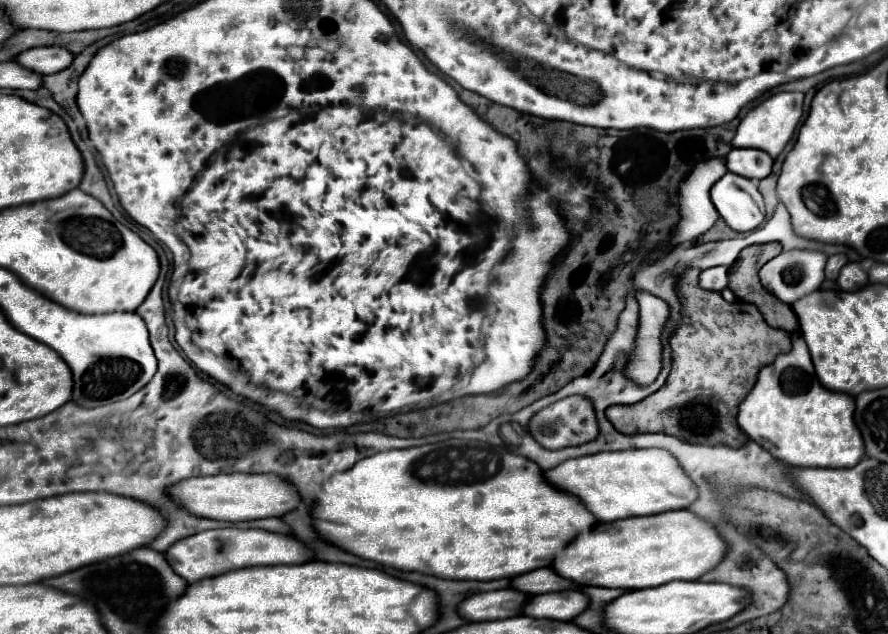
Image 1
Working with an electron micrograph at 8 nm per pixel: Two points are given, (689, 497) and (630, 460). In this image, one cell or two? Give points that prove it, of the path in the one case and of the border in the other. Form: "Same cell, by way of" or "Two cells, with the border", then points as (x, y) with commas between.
Same cell, by way of (643, 459)

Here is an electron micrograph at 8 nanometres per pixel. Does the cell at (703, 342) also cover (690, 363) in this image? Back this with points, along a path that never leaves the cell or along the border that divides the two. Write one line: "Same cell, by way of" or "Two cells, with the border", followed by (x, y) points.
Same cell, by way of (696, 353)

